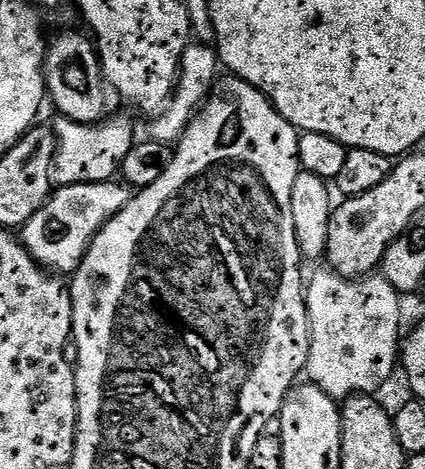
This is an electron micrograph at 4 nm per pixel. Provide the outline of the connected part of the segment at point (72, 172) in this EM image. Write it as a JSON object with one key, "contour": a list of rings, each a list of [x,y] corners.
{"contour":[[[114,115],[103,125],[75,123],[63,117],[57,118],[57,123],[54,123],[56,155],[52,158],[52,182],[56,187],[69,187],[75,183],[106,183],[117,178],[118,172],[123,168],[126,153],[130,153],[137,136],[135,137],[136,131],[126,116]]]}

